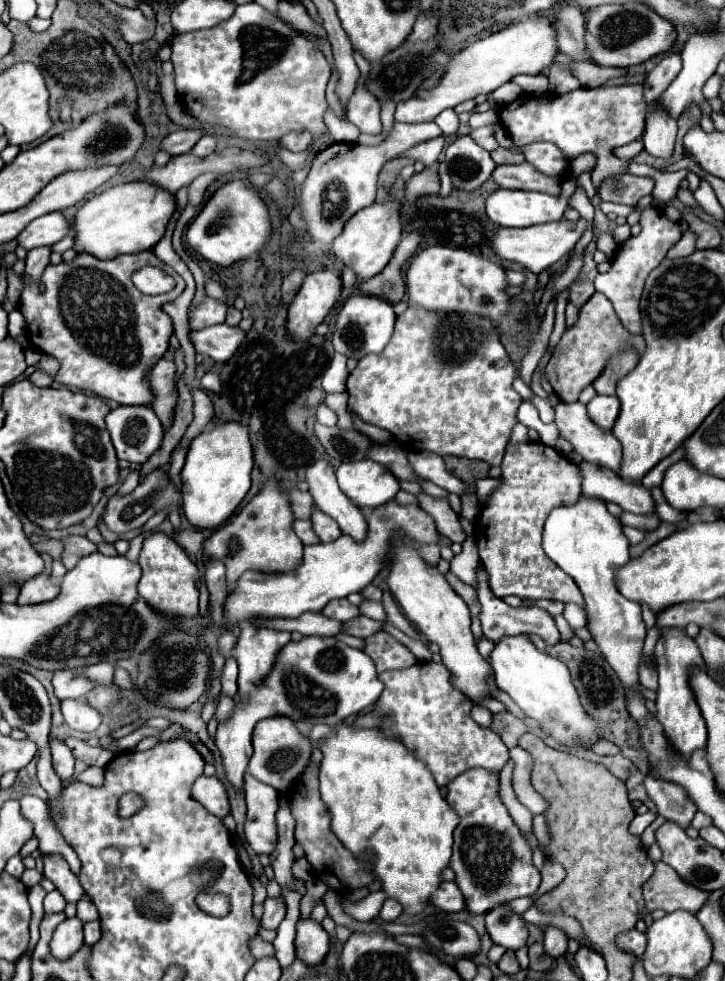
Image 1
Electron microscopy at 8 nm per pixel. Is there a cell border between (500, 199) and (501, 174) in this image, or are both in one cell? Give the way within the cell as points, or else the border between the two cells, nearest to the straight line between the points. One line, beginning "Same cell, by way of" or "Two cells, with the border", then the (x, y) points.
Two cells, with the border (500, 187), (506, 188), (507, 190), (539, 191), (547, 194), (559, 195), (562, 188), (562, 180)

